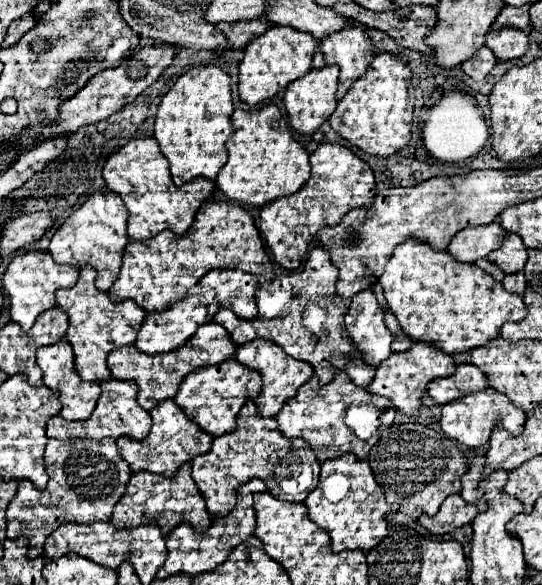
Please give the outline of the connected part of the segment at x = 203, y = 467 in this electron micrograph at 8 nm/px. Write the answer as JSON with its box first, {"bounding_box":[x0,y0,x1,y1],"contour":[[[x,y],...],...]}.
{"bounding_box":[192,400,320,516],"contour":[[[252,400],[238,412],[236,432],[214,438],[212,450],[192,460],[192,478],[206,500],[206,508],[212,516],[226,516],[236,506],[236,492],[240,484],[252,478],[266,482],[268,492],[278,500],[302,504],[308,492],[316,488],[320,476],[320,462],[312,454],[312,448],[302,438],[286,438],[280,434],[274,418],[262,418],[256,414]]]}

